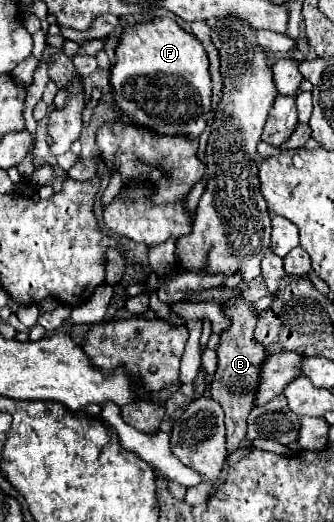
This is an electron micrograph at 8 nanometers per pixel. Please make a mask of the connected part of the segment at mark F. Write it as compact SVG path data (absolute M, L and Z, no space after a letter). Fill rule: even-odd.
M169 18L125 28L115 48L111 88L119 108L135 122L159 134L185 134L199 138L211 118L213 82L203 44Z

